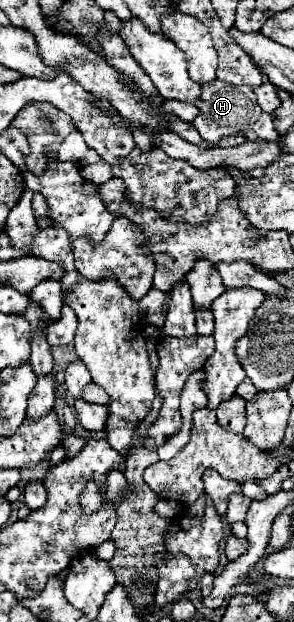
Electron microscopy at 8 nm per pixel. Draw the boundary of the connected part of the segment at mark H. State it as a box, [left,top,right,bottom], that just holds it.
[194,79,262,145]

